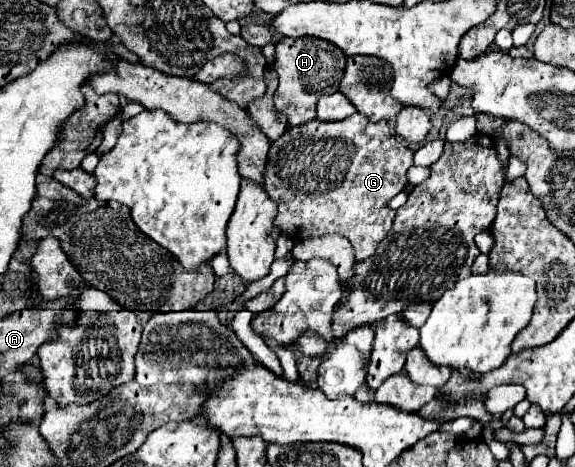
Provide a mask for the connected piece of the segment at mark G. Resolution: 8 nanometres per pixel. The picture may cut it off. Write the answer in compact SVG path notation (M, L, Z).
M355 112L353 116L345 118L345 120L337 120L337 122L323 122L323 120L309 120L307 124L303 126L295 126L295 128L289 128L279 140L271 142L271 150L269 150L269 160L267 160L267 172L265 172L265 192L271 200L277 202L277 216L275 216L275 224L289 234L289 238L293 240L305 240L305 238L315 238L315 236L323 236L323 234L341 234L345 236L351 246L355 248L355 258L357 260L365 260L369 256L375 254L377 250L377 244L387 236L387 232L391 230L391 224L393 224L393 218L395 218L395 212L387 208L387 202L399 194L405 184L407 184L407 170L413 166L413 150L407 148L401 140L397 140L397 136L391 132L389 124L385 120L381 122L369 122L361 112Z

